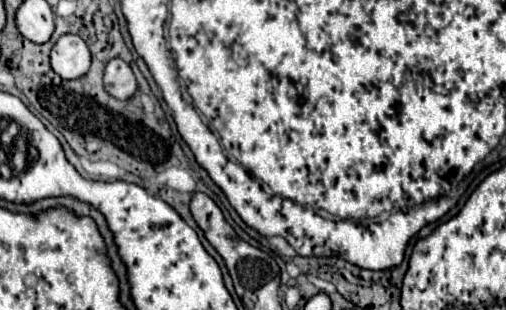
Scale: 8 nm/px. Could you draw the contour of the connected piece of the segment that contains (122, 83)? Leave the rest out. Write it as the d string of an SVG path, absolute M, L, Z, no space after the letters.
M111 59L107 63L105 75L103 75L103 83L105 83L105 91L109 95L121 99L121 101L129 99L137 91L135 75L133 75L131 67L123 59Z

